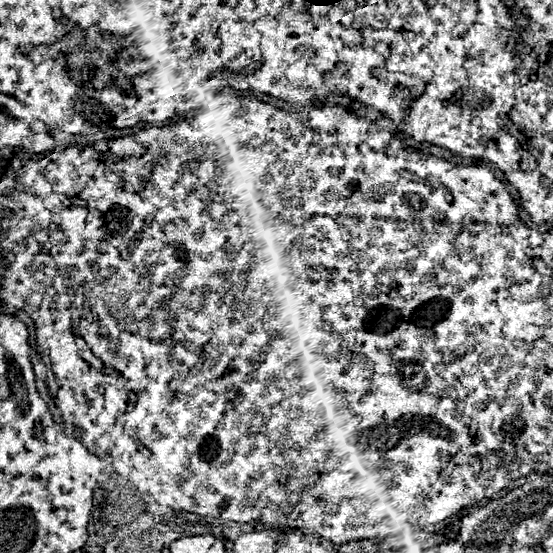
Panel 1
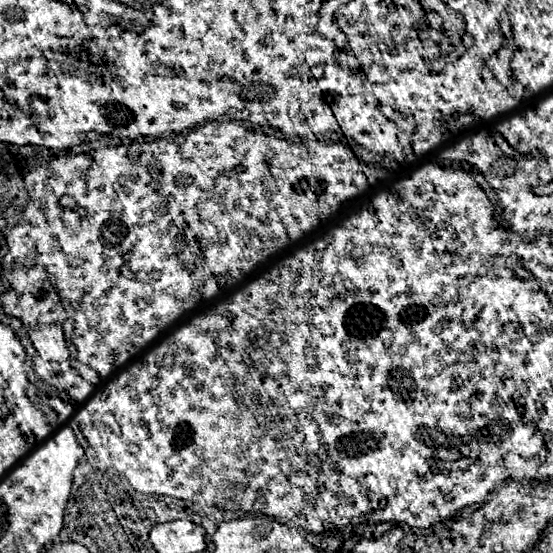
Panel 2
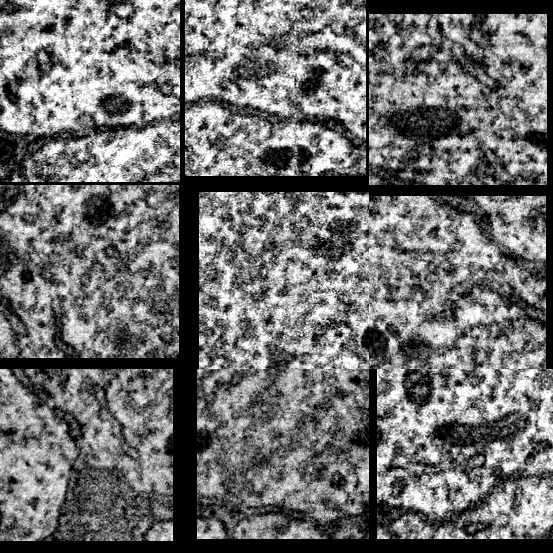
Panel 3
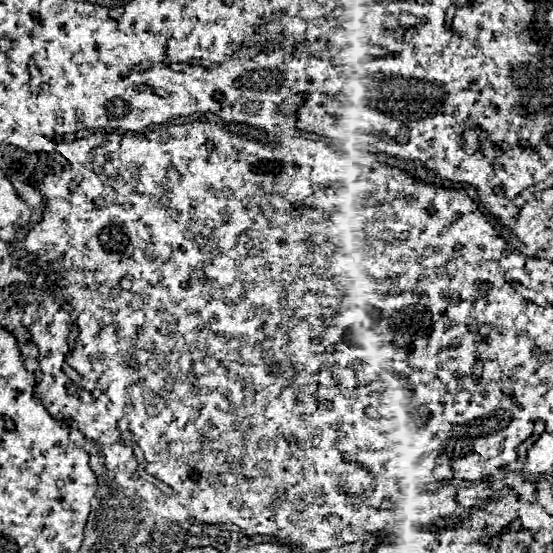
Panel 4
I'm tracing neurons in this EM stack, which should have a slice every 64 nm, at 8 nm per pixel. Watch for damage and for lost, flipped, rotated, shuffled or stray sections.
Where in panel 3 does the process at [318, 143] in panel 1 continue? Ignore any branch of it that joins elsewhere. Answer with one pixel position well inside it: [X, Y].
[314, 345]

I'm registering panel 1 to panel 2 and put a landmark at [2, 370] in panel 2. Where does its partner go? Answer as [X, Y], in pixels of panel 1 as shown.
[11, 364]

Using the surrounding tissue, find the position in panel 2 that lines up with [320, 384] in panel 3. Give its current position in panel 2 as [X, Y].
[301, 388]

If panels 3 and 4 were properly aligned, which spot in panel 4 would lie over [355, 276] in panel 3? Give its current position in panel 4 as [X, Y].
[334, 271]

